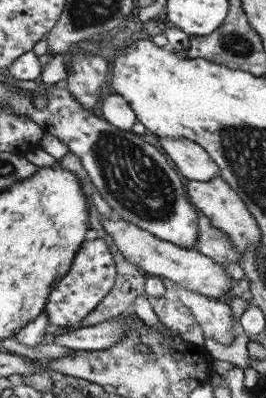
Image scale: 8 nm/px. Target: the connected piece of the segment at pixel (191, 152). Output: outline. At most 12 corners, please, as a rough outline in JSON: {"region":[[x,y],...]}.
{"region":[[160,138],[178,171],[192,181],[220,173],[210,154],[191,139]]}

